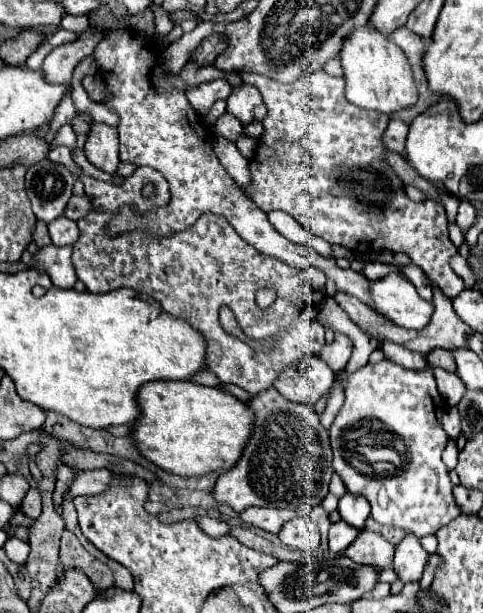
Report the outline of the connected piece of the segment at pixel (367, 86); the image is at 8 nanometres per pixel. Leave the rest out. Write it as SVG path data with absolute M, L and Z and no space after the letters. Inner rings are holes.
M366 25L354 29L348 37L344 37L340 61L346 79L346 97L350 103L356 103L358 107L364 109L376 109L388 115L416 103L416 87L404 51L400 51L396 43L392 43L386 35L382 35L374 27Z

